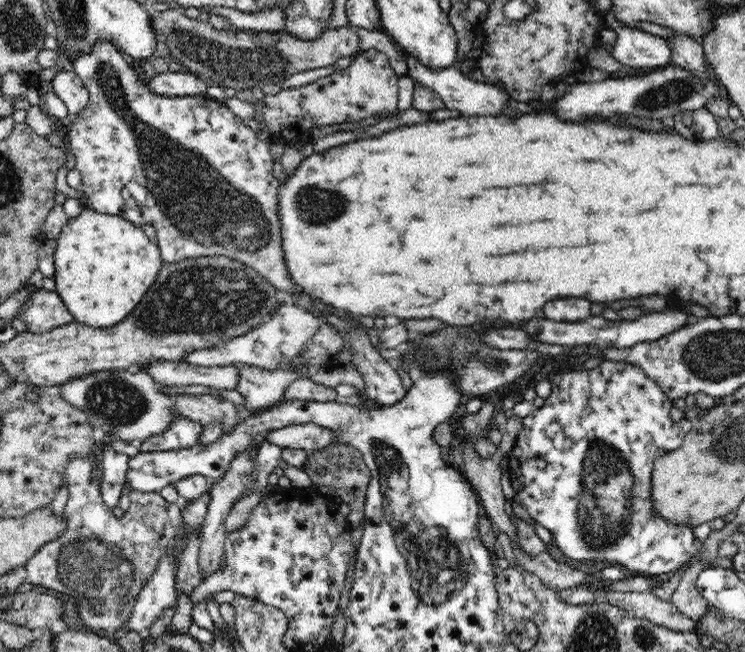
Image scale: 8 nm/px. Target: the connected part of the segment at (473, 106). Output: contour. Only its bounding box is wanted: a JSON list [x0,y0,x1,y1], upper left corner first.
[403,53,509,118]

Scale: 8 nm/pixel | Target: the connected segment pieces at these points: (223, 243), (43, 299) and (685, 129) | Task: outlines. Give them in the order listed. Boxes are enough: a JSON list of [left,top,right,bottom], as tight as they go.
[[65,41,316,304],[18,288,76,333],[674,109,720,140]]

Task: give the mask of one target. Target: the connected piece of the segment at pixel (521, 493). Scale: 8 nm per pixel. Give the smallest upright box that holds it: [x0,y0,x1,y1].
[507,359,704,577]

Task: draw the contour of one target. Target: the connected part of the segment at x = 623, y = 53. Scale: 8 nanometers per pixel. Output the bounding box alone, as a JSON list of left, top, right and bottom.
[604,13,672,68]

